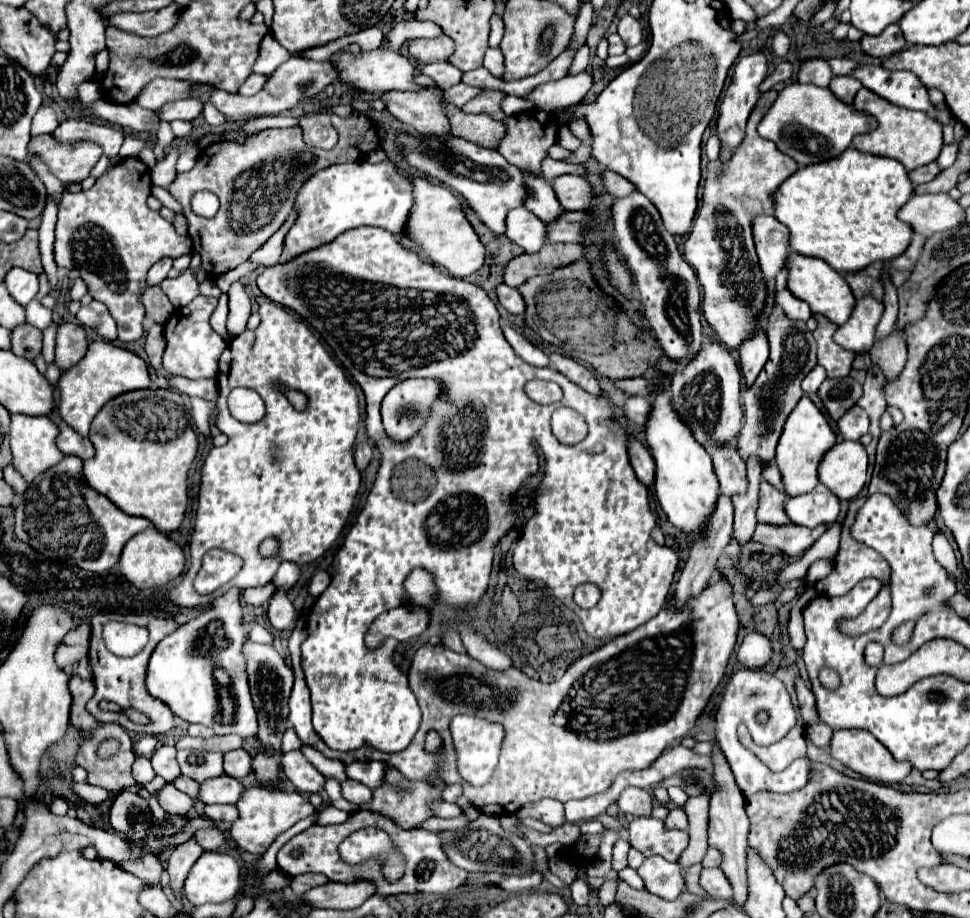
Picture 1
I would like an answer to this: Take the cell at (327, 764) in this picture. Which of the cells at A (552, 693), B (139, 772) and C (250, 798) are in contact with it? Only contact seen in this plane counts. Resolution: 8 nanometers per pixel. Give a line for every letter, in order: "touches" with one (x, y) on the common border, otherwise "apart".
A: touches (323, 753)
B: apart
C: apart

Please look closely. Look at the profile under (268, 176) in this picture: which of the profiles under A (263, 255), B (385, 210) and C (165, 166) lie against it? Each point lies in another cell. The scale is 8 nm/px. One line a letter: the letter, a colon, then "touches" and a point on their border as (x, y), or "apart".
A: touches (269, 237)
B: touches (301, 185)
C: touches (172, 181)

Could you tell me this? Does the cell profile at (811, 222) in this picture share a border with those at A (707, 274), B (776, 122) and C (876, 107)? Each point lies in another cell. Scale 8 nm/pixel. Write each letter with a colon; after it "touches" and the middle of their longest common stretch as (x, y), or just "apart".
A: touches (777, 187)
B: touches (825, 160)
C: touches (881, 155)

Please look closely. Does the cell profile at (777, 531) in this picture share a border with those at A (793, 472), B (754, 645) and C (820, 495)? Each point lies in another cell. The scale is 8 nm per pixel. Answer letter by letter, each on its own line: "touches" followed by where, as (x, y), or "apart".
A: apart
B: apart
C: touches (807, 526)

